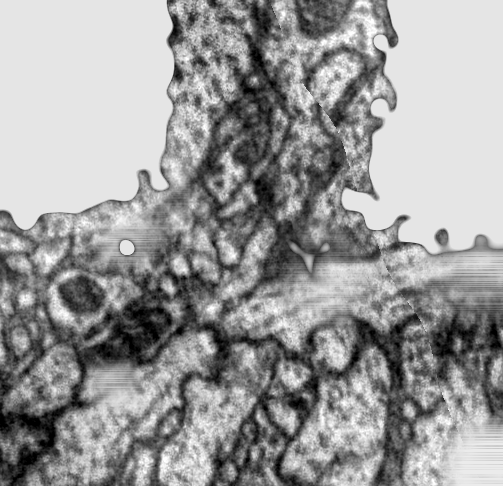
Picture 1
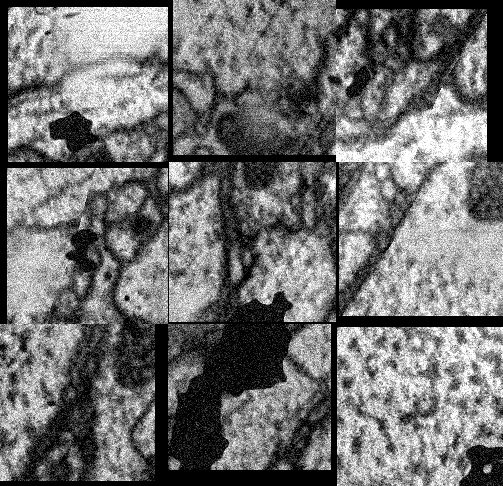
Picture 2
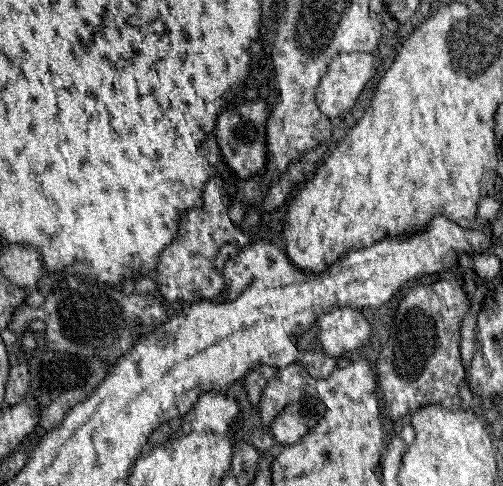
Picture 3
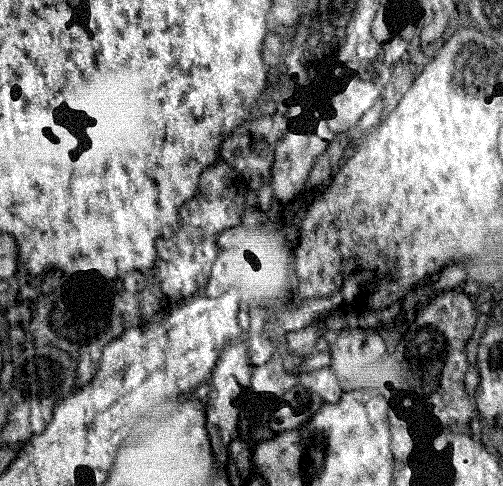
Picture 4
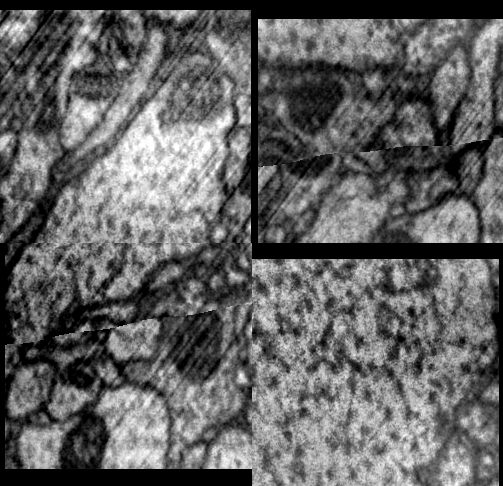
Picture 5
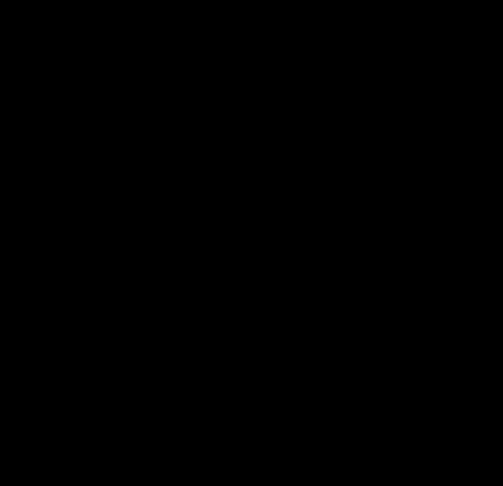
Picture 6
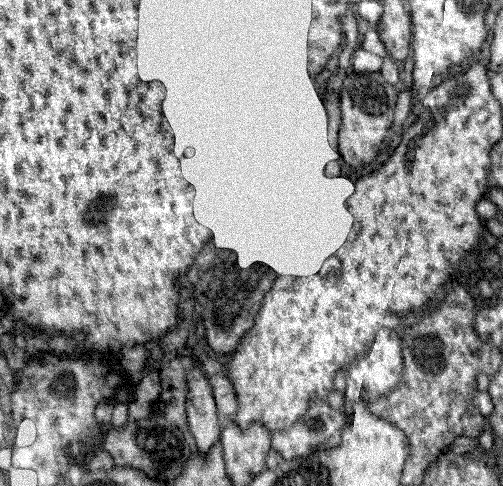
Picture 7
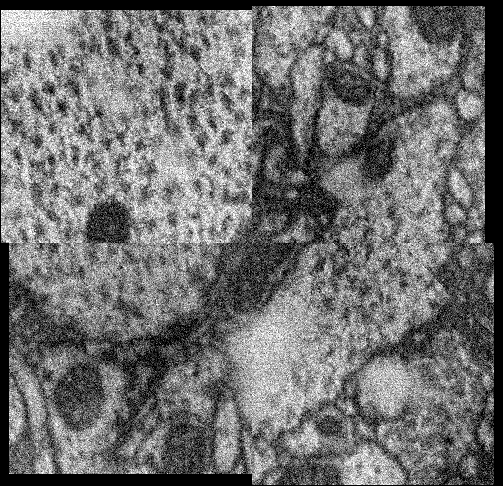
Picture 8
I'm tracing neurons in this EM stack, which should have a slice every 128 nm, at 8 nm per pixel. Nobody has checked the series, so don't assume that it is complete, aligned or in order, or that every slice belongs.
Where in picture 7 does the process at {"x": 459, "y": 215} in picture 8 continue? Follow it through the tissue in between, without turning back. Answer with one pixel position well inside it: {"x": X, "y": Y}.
{"x": 486, "y": 208}

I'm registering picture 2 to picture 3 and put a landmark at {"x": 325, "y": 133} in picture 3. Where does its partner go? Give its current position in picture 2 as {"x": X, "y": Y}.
{"x": 146, "y": 475}

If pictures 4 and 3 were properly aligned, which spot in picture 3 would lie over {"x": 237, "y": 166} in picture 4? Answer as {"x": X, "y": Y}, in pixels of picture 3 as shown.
{"x": 229, "y": 153}

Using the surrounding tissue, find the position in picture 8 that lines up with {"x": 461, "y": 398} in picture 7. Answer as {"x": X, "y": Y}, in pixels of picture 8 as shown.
{"x": 461, "y": 419}

